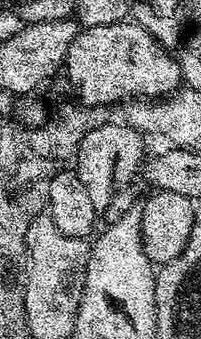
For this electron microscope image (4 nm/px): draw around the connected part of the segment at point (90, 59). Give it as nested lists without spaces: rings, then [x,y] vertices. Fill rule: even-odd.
[[[134,22],[78,29],[65,57],[63,74],[69,77],[79,101],[92,106],[112,107],[126,100],[164,98],[182,85],[180,61],[160,46],[151,32]]]

